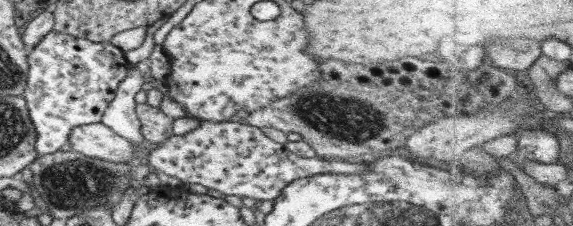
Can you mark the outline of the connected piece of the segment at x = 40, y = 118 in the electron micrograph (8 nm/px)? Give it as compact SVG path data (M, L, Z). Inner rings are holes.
M54 30L31 49L27 86L22 96L38 132L34 143L39 155L53 154L63 148L76 126L102 122L105 109L131 66L124 52L110 42L91 42Z

